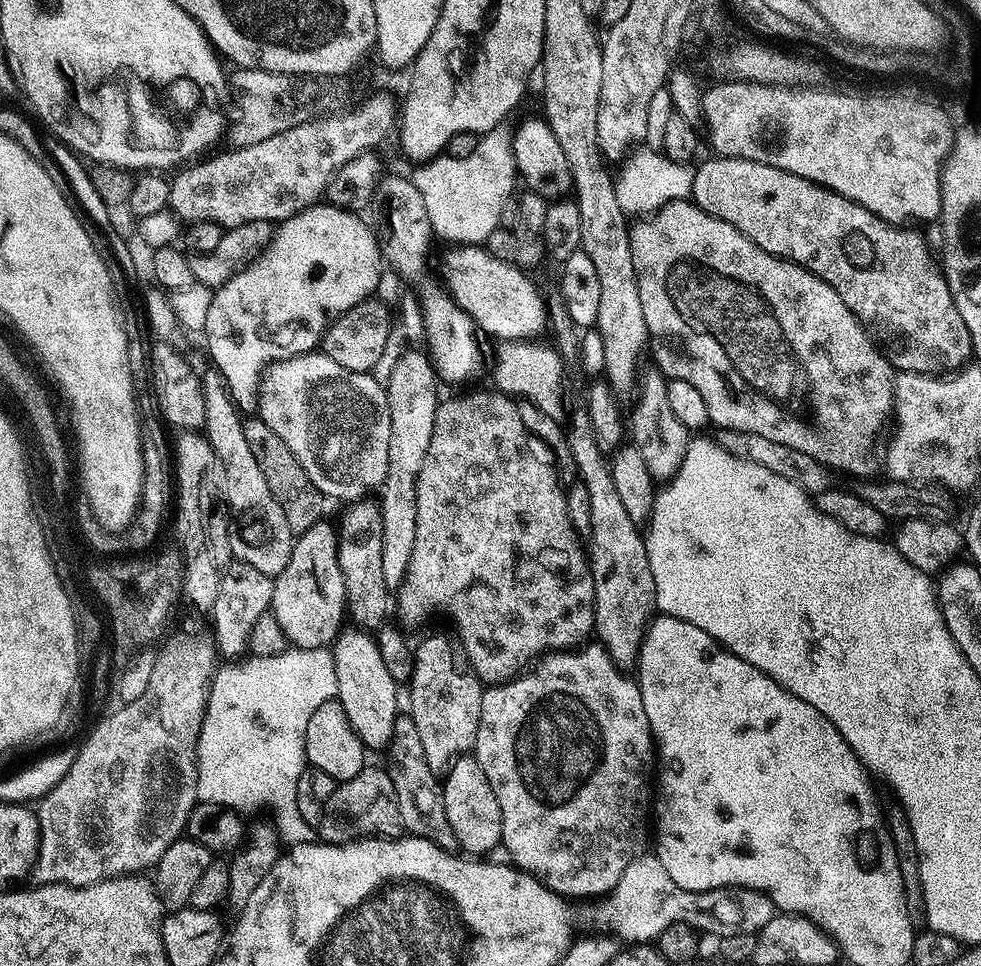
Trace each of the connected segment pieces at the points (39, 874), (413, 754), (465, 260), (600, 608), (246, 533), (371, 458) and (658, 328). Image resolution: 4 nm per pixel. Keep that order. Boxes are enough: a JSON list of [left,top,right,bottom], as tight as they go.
[[30,632,218,888],[386,715,457,849],[442,246,549,341],[566,410,656,670],[202,371,294,578],[258,350,390,502],[628,199,894,476]]

